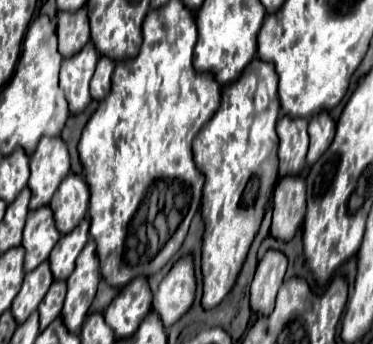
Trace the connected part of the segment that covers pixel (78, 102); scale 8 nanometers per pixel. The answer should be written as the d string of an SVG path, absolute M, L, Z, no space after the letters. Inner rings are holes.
M88 43L80 53L62 61L60 87L68 99L72 115L82 113L86 109L86 105L92 101L90 91L88 91L88 83L94 75L98 57L100 55L94 49L94 45Z

